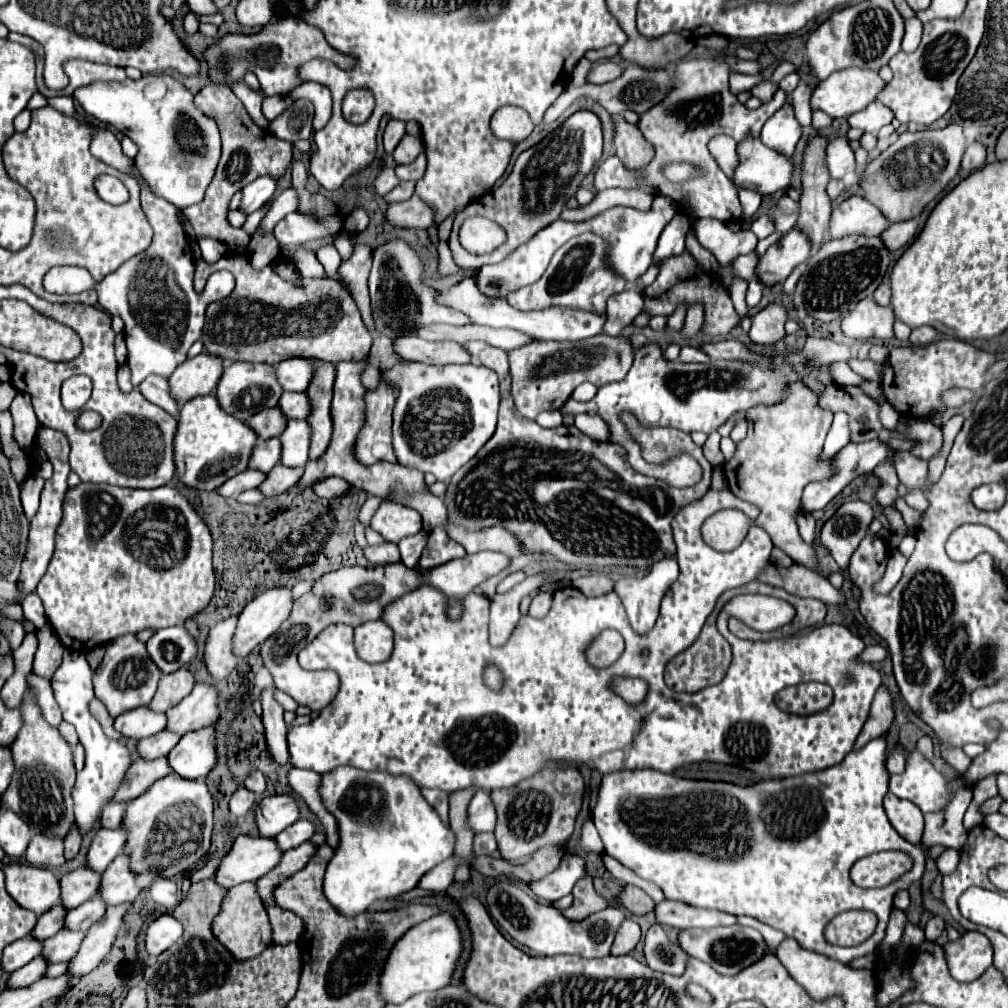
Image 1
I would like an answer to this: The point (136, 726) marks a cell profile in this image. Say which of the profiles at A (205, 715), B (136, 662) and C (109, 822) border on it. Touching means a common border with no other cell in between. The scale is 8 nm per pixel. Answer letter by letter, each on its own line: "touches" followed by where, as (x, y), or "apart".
A: touches (165, 721)
B: touches (130, 710)
C: apart

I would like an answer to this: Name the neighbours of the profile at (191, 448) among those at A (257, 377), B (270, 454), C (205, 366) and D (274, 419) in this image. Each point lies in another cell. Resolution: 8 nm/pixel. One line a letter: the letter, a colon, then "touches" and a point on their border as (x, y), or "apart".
A: touches (226, 412)
B: touches (250, 453)
C: touches (197, 396)
D: touches (252, 430)

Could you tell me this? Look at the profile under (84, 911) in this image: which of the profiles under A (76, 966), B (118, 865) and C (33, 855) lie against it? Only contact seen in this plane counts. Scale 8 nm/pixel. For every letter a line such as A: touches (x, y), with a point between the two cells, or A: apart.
A: touches (96, 921)
B: touches (101, 900)
C: apart

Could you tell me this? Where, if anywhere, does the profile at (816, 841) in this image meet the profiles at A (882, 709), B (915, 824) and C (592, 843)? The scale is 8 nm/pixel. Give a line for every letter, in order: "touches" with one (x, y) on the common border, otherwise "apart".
A: touches (868, 742)
B: touches (893, 826)
C: touches (598, 834)

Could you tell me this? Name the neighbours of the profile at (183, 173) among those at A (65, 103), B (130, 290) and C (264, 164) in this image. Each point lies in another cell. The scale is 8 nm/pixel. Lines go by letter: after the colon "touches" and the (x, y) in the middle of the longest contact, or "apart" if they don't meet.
A: touches (76, 105)
B: touches (152, 191)
C: touches (220, 149)

